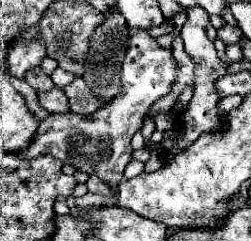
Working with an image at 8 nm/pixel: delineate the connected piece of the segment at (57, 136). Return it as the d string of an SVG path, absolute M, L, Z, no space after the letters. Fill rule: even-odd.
M133 31L129 39L129 49L123 59L121 71L121 93L111 99L105 107L97 109L89 117L79 117L75 113L49 115L39 121L35 137L29 147L17 151L17 157L35 159L39 155L57 157L63 163L79 167L85 173L95 173L111 187L123 181L123 169L131 161L131 137L143 127L143 117L151 103L167 95L171 83L175 81L175 59L169 49L161 49L147 31Z

